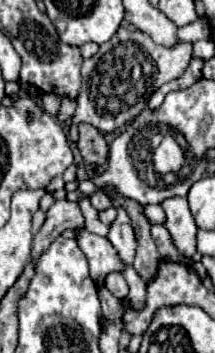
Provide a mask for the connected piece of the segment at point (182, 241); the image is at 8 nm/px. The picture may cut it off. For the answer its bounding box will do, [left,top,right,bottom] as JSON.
[161,198,197,258]

